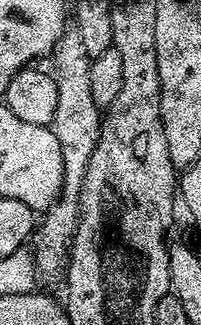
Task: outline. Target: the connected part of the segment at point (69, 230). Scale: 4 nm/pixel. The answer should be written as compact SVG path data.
M74 29L63 32L53 52L54 59L53 76L57 85L57 109L50 128L54 131L57 141L61 141L63 194L45 212L33 232L35 266L47 275L55 275L58 271L60 274L67 270L67 256L71 253L71 242L79 224L81 185L85 181L85 169L89 169L89 157L93 157L93 149L97 149L101 122L101 109L93 101L93 92L89 89L89 69L92 60L85 53L85 45L81 45L81 37Z

